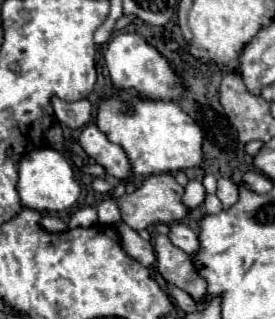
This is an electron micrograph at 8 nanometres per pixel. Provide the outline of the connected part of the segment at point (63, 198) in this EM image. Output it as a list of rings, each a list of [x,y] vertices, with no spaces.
[[[37,148],[25,154],[19,162],[19,180],[17,180],[17,194],[23,208],[31,208],[37,212],[59,212],[75,204],[81,194],[79,184],[73,178],[73,170],[65,156],[51,148]]]

